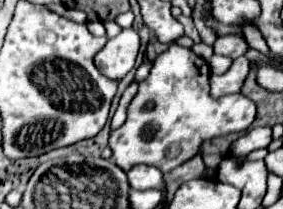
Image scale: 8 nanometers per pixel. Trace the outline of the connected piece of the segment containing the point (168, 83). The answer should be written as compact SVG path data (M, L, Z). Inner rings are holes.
M177 43L169 45L155 61L149 77L141 81L137 95L127 107L127 121L111 131L109 147L115 163L129 171L139 163L159 167L163 173L187 163L199 151L203 141L245 131L255 119L255 103L245 95L213 99L209 93L209 65ZM153 103L151 109L145 105Z

